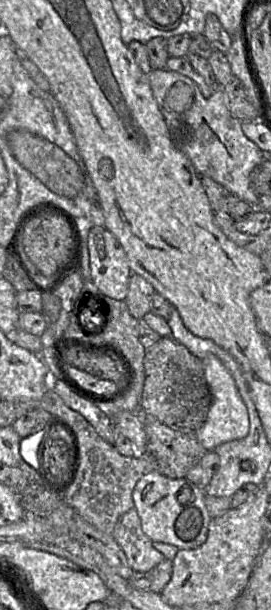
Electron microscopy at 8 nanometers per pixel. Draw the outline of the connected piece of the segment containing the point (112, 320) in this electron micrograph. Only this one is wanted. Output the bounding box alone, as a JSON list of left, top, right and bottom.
[64,280,146,417]

